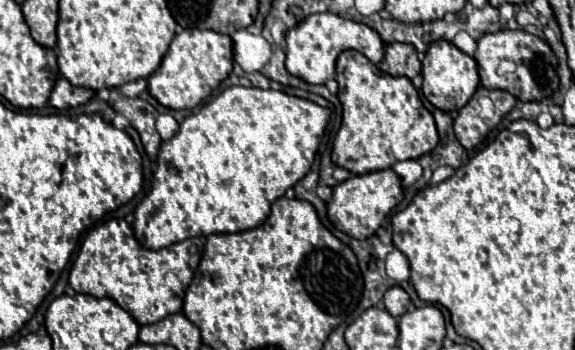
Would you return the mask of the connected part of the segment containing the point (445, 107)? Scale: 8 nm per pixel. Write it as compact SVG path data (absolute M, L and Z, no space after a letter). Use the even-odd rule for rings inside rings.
M433 41L425 53L423 59L423 95L425 99L435 105L441 111L459 111L475 93L479 85L479 75L477 75L477 63L471 55L459 51L453 43L449 41Z

